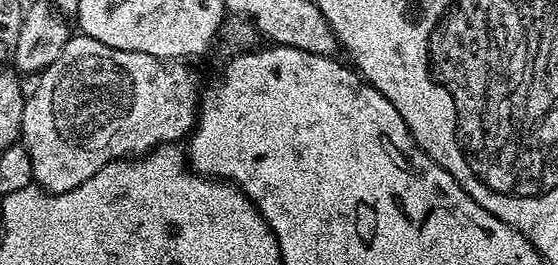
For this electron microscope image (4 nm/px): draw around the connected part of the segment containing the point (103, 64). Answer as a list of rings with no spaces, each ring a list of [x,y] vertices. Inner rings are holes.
[[[71,35],[68,42],[65,43],[61,55],[57,56],[56,61],[51,66],[38,74],[37,80],[39,82],[36,83],[35,90],[32,93],[30,90],[29,96],[23,102],[21,144],[29,151],[31,176],[34,184],[41,189],[46,189],[49,193],[64,193],[65,191],[73,191],[73,187],[81,187],[81,183],[85,183],[85,179],[93,179],[93,175],[97,175],[97,171],[101,171],[101,167],[105,167],[110,161],[139,159],[159,145],[182,142],[195,127],[197,106],[201,101],[201,84],[199,85],[198,79],[195,78],[194,71],[182,60],[154,57],[153,55],[145,55],[141,51],[121,51],[117,47],[105,47],[105,43],[82,35]]]

